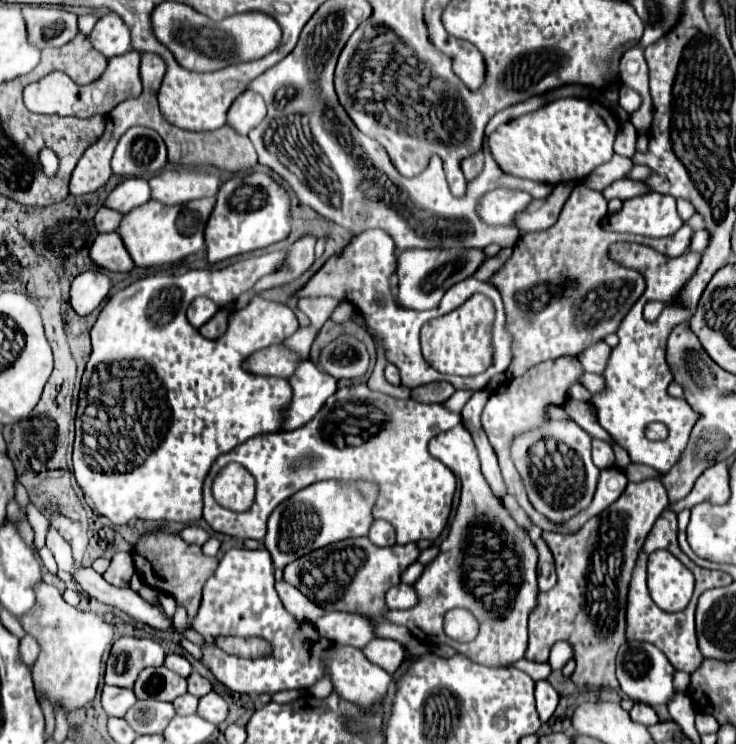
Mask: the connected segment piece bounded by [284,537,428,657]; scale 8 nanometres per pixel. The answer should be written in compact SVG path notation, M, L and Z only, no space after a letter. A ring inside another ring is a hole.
M356 537L346 539L340 543L330 543L328 547L316 549L284 569L284 581L300 589L310 601L320 605L326 611L344 611L344 613L356 613L362 617L368 617L378 629L378 637L396 639L398 643L406 645L414 657L424 655L428 649L414 639L408 629L402 625L390 625L384 619L384 611L388 611L384 595L392 585L400 583L402 571L412 565L420 555L420 549L416 543L406 545L392 545L392 547L376 547L368 537Z

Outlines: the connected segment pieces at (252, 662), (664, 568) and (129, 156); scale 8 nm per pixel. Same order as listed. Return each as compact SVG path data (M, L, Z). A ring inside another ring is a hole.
M230 549L216 573L206 581L202 605L192 621L192 627L204 635L208 647L204 647L204 663L214 677L238 693L278 693L284 689L308 689L324 675L324 665L332 677L334 689L340 697L358 703L364 711L372 711L372 705L386 695L392 677L370 663L360 649L348 645L336 645L316 635L314 625L296 621L284 605L278 601L274 589L274 565L266 549ZM218 635L236 637L264 637L272 643L274 651L260 659L242 659L228 655L214 645Z
M654 551L649 556L647 585L652 600L664 611L684 609L694 591L692 573L668 551Z
M130 127L118 141L112 171L124 177L150 177L166 165L166 145L148 127Z

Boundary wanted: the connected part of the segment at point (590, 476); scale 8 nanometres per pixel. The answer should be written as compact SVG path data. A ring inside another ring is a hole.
M548 421L544 429L522 433L512 443L512 459L514 459L516 469L522 475L530 503L534 505L536 511L540 511L552 523L566 523L568 519L572 519L574 515L578 515L582 509L586 509L592 503L600 469L592 463L590 443L592 443L592 437L582 427L574 425L572 421Z

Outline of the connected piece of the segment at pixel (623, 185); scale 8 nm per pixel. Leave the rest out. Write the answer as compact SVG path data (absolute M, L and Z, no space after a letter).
M620 179L616 183L612 183L610 187L606 187L602 191L602 195L610 201L614 197L626 201L626 199L632 199L632 197L638 197L638 195L644 195L644 193L650 193L652 189L648 189L648 185L644 185L644 181L632 181L632 179Z

